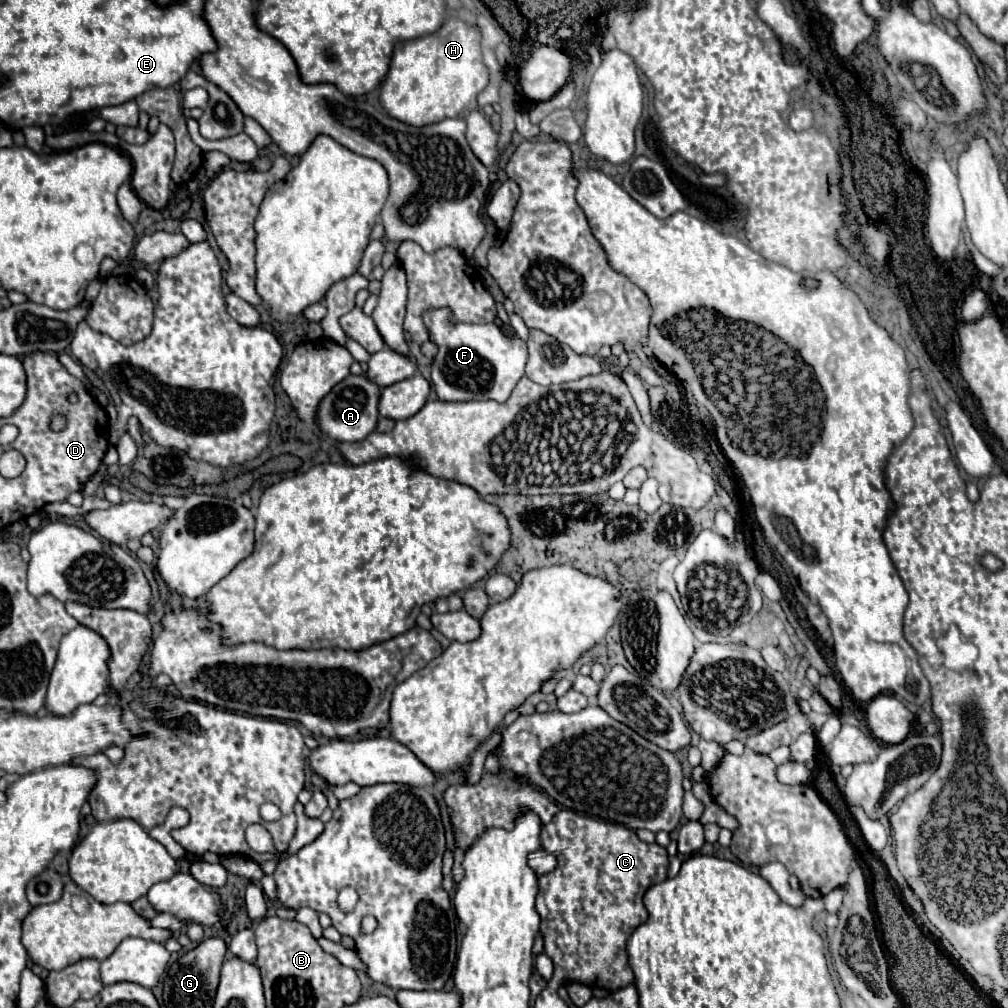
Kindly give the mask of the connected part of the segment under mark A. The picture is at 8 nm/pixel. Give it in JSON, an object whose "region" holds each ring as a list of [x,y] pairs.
{"region":[[[349,374],[345,380],[335,384],[335,388],[319,402],[315,426],[321,434],[335,442],[359,442],[365,440],[377,426],[377,404],[379,404],[379,386],[375,386],[365,376]]]}

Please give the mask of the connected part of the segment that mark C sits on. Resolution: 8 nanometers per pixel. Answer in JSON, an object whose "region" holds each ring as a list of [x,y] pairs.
{"region":[[[559,810],[549,824],[541,830],[543,850],[557,858],[553,872],[539,878],[537,912],[541,916],[541,936],[547,944],[547,956],[555,958],[553,980],[559,986],[569,982],[587,984],[589,988],[603,988],[617,992],[635,982],[633,970],[627,962],[625,944],[633,930],[647,920],[647,910],[643,906],[643,894],[651,884],[663,882],[667,878],[667,848],[659,844],[641,842],[635,830],[623,824],[611,824],[603,820],[593,820],[581,816],[573,810]]]}

